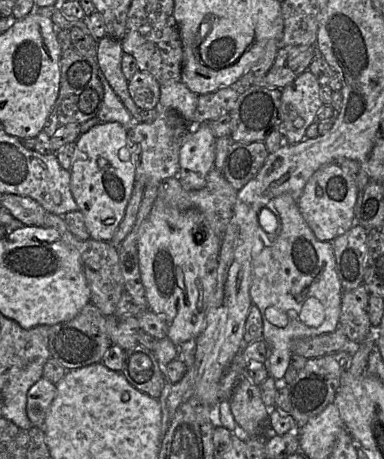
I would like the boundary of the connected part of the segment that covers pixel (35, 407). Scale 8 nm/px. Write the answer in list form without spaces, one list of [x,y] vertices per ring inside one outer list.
[[[42,376],[27,393],[26,413],[33,426],[41,427],[56,395],[56,384]]]

